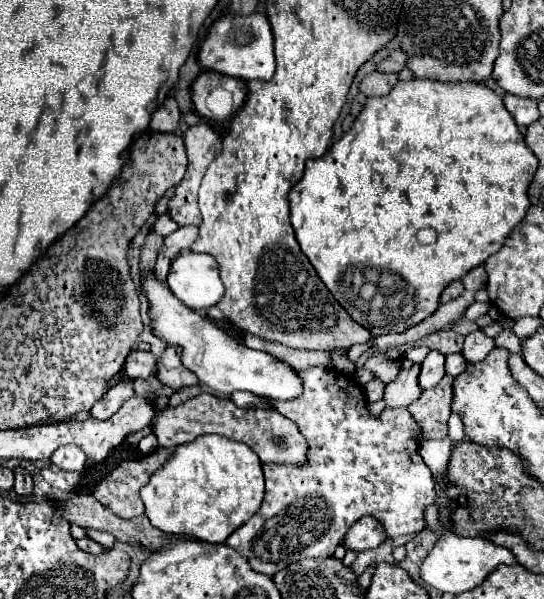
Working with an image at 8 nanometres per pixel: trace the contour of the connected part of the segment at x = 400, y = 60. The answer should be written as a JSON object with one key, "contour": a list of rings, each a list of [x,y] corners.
{"contour":[[[395,50],[395,52],[391,52],[391,56],[387,60],[383,60],[377,66],[377,70],[379,72],[401,72],[403,68],[407,68],[407,62],[409,62],[409,56],[403,50]]]}

